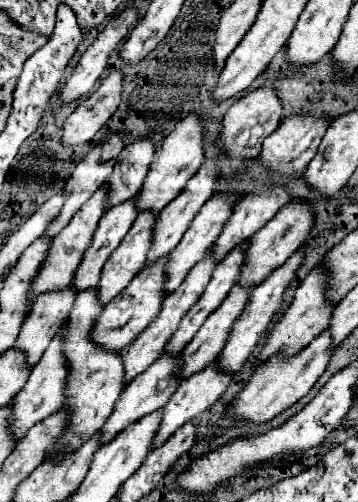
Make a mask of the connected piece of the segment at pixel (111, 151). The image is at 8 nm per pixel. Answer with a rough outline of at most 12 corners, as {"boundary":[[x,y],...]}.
{"boundary":[[117,133],[105,135],[99,143],[99,161],[111,161],[123,151],[123,139]]}

